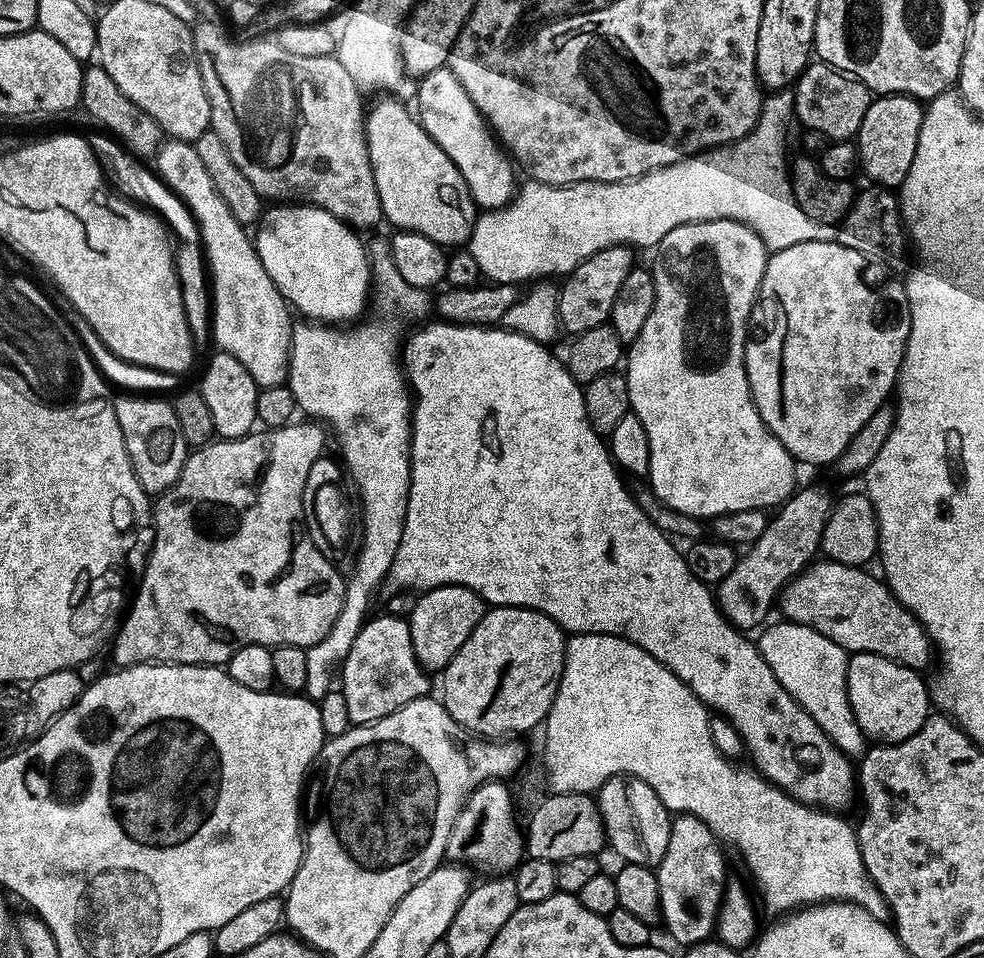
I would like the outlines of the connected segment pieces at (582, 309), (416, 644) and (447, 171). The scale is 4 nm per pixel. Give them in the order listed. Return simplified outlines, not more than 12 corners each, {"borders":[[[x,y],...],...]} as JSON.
{"borders":[[[631,247],[583,260],[556,311],[573,337],[611,317],[634,267]],[[435,588],[408,612],[410,652],[443,670],[486,608],[468,588]],[[396,100],[366,112],[384,220],[439,246],[472,231],[452,159]]]}

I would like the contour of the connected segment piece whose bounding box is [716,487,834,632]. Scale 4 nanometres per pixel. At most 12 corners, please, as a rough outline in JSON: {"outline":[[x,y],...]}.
{"outline":[[793,491],[717,587],[754,629],[817,559],[834,500]]}

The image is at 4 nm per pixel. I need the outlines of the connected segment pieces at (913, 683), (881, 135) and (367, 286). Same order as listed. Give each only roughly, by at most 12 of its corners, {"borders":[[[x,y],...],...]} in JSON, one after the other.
{"borders":[[[878,654],[848,661],[849,705],[891,746],[928,721],[919,671]],[[873,99],[856,135],[861,169],[904,183],[923,103]],[[269,208],[254,243],[309,321],[365,315],[372,265],[343,220]]]}

